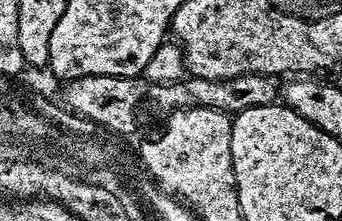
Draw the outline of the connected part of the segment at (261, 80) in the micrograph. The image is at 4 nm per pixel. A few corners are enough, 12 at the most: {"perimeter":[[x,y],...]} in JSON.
{"perimeter":[[89,75],[61,102],[119,137],[150,89],[163,112],[215,107],[237,113],[275,102],[268,75],[235,79]]}

